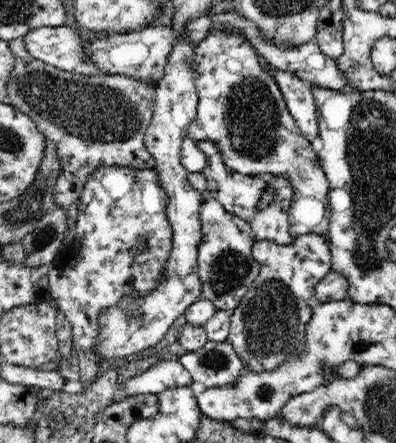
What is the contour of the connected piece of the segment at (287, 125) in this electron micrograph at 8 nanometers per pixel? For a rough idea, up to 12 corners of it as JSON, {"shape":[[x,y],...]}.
{"shape":[[214,30],[187,128],[234,172],[288,177],[291,238],[327,236],[329,182],[270,64]]}

